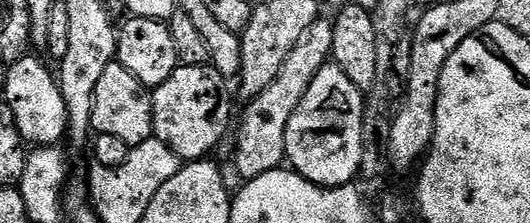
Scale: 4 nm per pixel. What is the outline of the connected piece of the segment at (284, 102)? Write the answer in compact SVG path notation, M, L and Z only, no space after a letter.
M319 19L307 31L307 35L291 51L287 63L279 71L275 83L267 87L267 91L252 98L241 117L241 126L237 129L237 154L231 157L232 164L237 166L242 182L255 179L259 175L267 175L267 171L275 171L286 164L285 148L287 147L287 123L291 123L291 115L295 107L307 95L307 87L311 87L311 79L319 75L322 67L330 64L333 56L333 40L335 31L332 20Z

